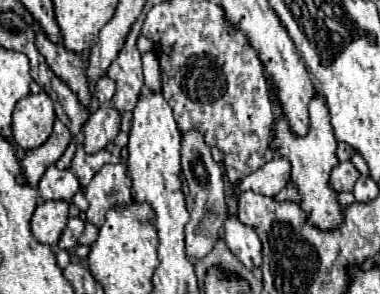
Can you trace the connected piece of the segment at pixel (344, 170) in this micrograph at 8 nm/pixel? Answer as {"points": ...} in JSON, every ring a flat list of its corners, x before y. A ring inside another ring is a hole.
{"points":[[341,162,331,172,329,188,333,188,335,192,349,192,349,190,353,190,353,184,357,178,359,178,359,172,353,168,353,164]]}

